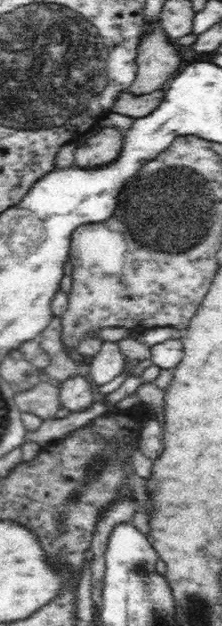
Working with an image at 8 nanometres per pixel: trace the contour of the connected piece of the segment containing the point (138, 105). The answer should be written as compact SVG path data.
M165 90L153 91L152 94L147 94L141 97L134 97L128 91L123 91L117 97L116 105L111 109L111 112L118 113L133 119L148 117L157 109L166 96Z

